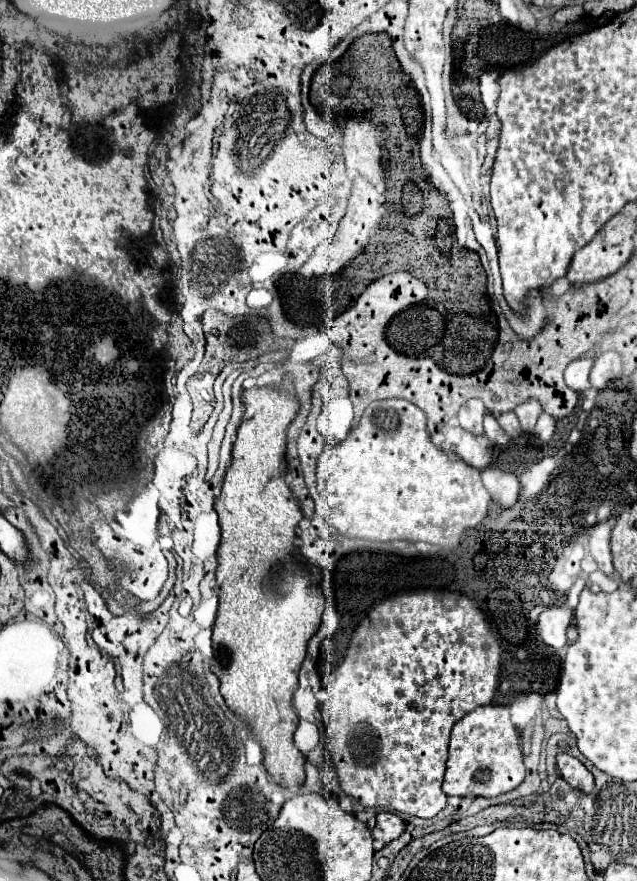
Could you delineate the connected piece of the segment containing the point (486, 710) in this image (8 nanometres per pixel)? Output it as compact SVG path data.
M481 705L461 717L451 731L443 791L457 797L497 797L513 791L525 779L519 731L511 723L507 705Z

